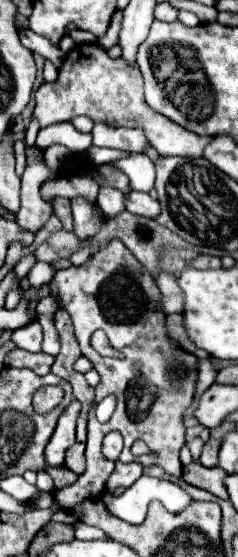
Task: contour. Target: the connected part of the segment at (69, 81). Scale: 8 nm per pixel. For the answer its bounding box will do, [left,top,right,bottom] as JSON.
[32,44,212,158]

